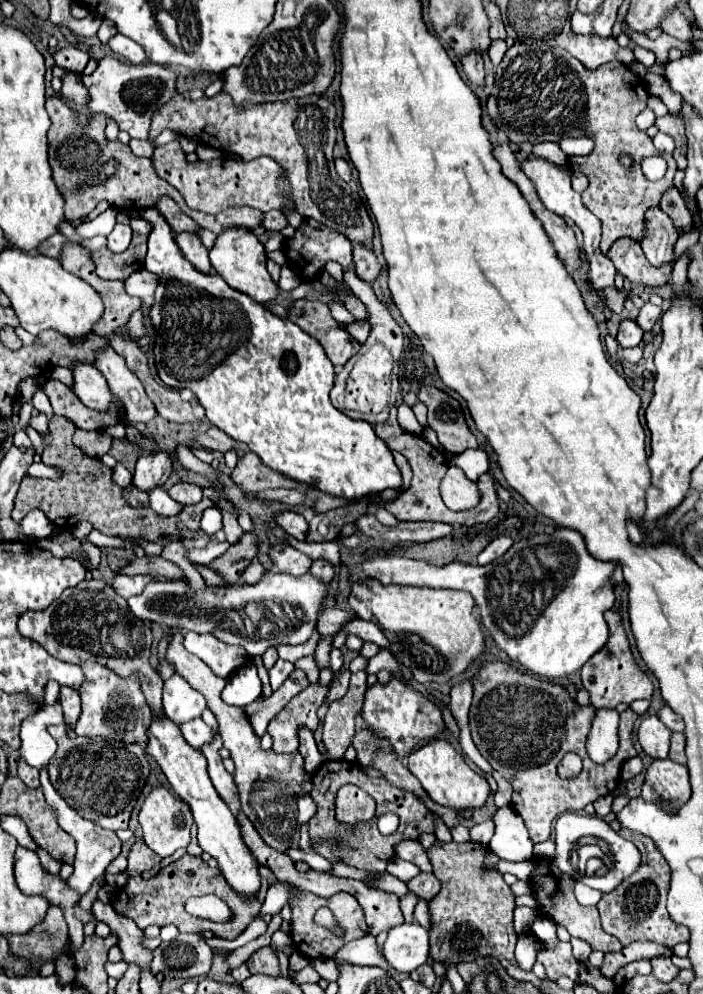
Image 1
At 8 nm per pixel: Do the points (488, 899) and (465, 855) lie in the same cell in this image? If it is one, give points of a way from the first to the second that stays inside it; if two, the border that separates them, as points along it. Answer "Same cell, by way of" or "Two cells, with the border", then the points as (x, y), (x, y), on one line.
Same cell, by way of (466, 880)

